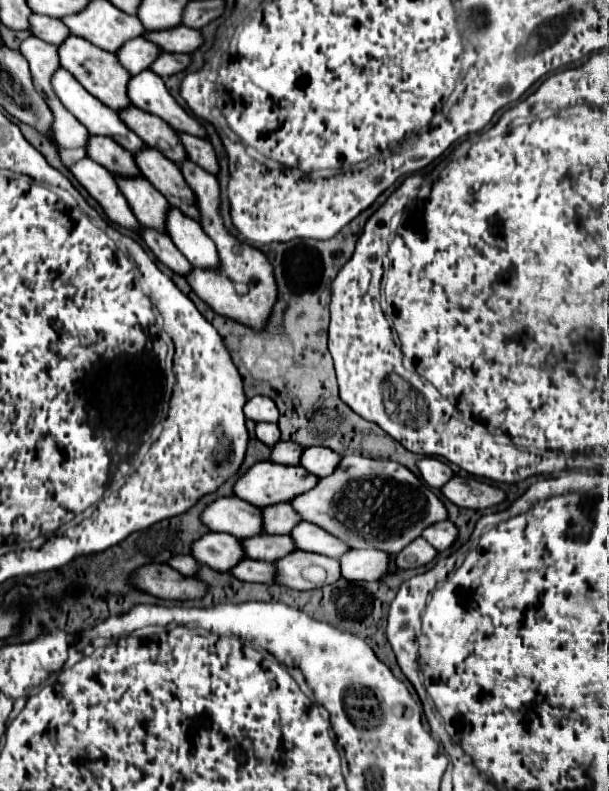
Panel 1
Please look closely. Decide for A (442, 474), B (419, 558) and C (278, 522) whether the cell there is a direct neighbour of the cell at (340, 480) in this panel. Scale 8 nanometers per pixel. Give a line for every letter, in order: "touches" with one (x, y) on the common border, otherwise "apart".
A: touches (424, 481)
B: touches (406, 545)
C: touches (294, 510)

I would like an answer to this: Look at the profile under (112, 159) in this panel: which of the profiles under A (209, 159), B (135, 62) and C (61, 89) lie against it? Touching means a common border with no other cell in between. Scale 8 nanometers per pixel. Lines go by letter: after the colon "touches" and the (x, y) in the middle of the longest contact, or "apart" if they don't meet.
A: apart
B: apart
C: touches (113, 140)

